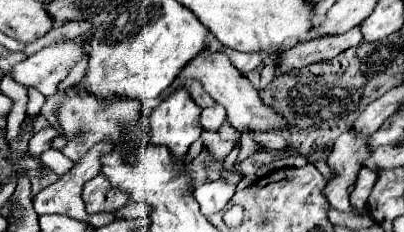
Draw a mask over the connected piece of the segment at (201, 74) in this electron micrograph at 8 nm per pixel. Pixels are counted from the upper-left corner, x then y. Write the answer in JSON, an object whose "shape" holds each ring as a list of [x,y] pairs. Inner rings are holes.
{"shape":[[[200,52],[188,68],[182,68],[182,72],[178,74],[178,80],[166,88],[166,92],[160,96],[168,96],[170,92],[174,92],[176,88],[180,86],[186,86],[190,84],[190,80],[198,80],[202,82],[204,90],[218,102],[226,108],[228,112],[228,122],[236,128],[238,134],[244,134],[244,132],[280,132],[280,130],[288,130],[292,128],[284,116],[280,116],[274,108],[266,106],[266,102],[258,96],[258,90],[250,84],[250,80],[246,76],[242,76],[232,64],[230,60],[226,60],[226,56],[222,56],[220,52],[216,54],[208,54],[208,52]]]}

